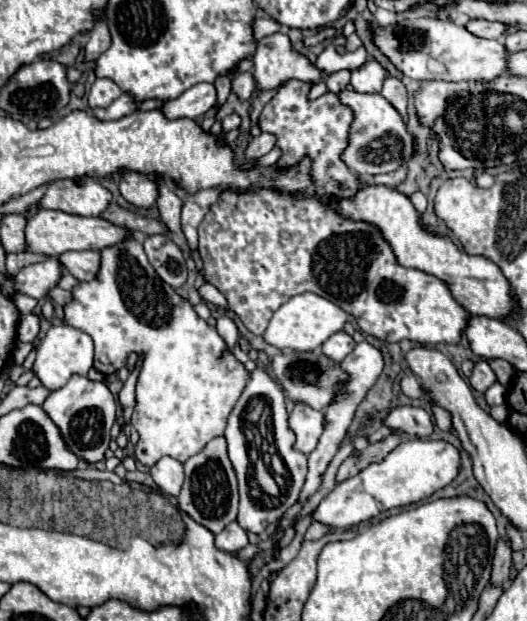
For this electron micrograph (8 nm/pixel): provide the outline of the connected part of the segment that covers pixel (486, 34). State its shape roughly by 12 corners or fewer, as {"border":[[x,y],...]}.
{"border":[[470,20],[466,30],[478,38],[502,38],[506,26]]}

